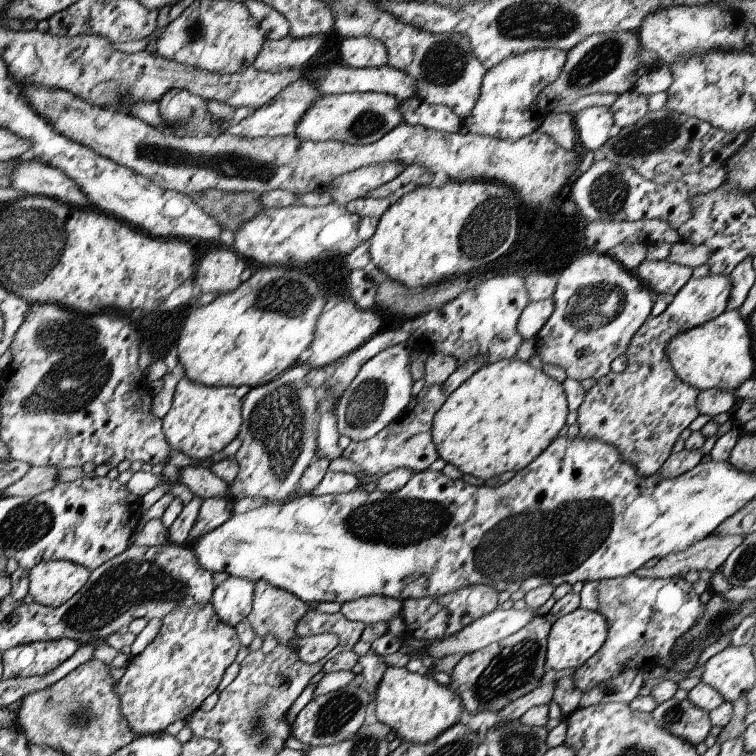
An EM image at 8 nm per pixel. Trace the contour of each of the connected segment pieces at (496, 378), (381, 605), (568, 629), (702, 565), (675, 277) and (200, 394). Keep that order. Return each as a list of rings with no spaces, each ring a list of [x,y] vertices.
[[[517,357],[502,359],[478,369],[447,396],[442,408],[434,414],[432,440],[446,464],[454,464],[463,474],[486,481],[510,470],[521,471],[536,460],[564,428],[568,413],[569,406],[560,382],[546,376],[543,369],[536,369]]]
[[[367,596],[341,604],[340,613],[348,620],[371,625],[377,622],[389,622],[394,617],[400,617],[403,599],[387,596]]]
[[[580,606],[574,612],[561,616],[552,624],[548,634],[545,670],[560,672],[562,669],[574,670],[581,667],[604,646],[606,636],[608,636],[608,622],[599,612],[586,610]]]
[[[708,535],[684,551],[667,554],[649,569],[640,567],[635,573],[640,577],[668,578],[680,576],[684,580],[690,571],[708,570],[715,572],[724,561],[744,542],[745,536]]]
[[[644,259],[644,262],[638,266],[636,275],[652,290],[654,296],[676,296],[682,286],[690,280],[692,271],[693,268],[668,262],[668,259],[661,261]]]
[[[184,375],[176,384],[168,414],[162,419],[166,442],[196,460],[208,460],[223,450],[240,434],[242,399],[234,394],[236,387],[211,387],[188,380]]]

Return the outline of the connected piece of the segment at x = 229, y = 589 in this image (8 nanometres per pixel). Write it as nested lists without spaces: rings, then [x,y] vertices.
[[[230,576],[214,590],[211,603],[216,616],[236,628],[236,625],[248,618],[253,605],[254,584],[242,577]]]

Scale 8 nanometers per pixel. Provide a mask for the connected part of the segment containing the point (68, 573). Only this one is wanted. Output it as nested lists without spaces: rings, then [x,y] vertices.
[[[70,561],[37,564],[28,571],[29,593],[36,603],[58,608],[88,582],[92,571]]]

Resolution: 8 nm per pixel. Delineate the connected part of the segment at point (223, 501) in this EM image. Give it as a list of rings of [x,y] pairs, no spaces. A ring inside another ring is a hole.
[[[209,498],[203,500],[200,507],[198,518],[190,530],[190,536],[186,540],[186,545],[190,546],[200,536],[206,532],[222,526],[232,515],[234,500],[230,498]]]

